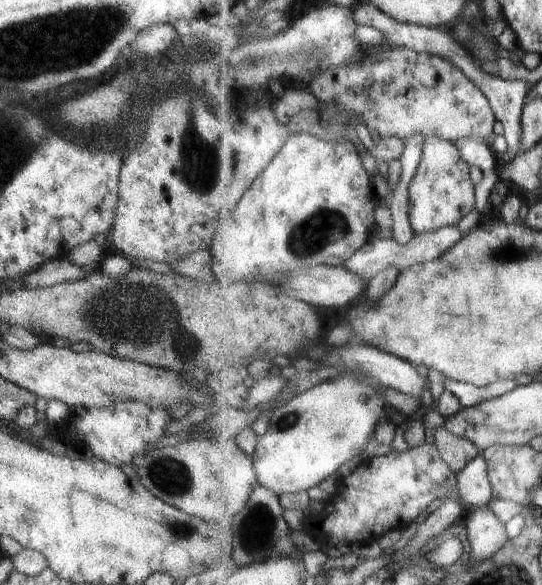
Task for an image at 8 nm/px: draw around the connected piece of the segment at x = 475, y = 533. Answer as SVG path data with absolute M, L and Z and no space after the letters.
M490 507L472 508L466 523L473 546L473 562L493 558L511 540L507 524Z

